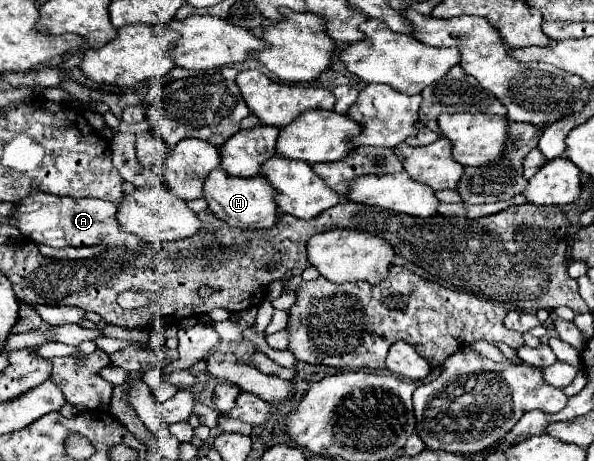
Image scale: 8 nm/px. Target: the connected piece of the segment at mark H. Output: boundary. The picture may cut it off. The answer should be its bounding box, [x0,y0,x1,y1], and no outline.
[204,167,276,229]

